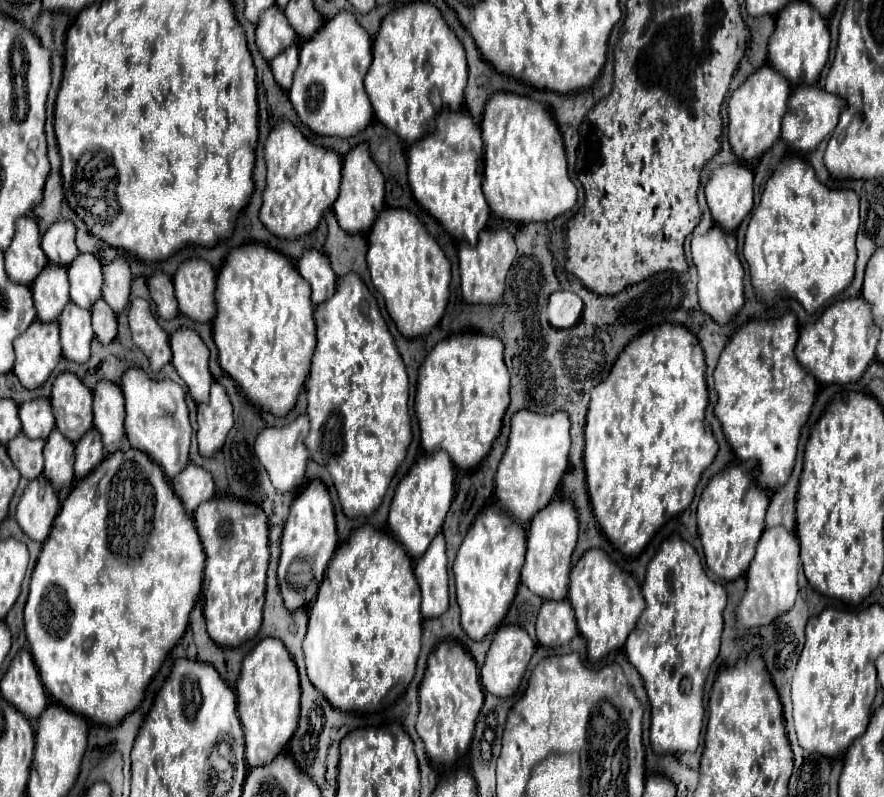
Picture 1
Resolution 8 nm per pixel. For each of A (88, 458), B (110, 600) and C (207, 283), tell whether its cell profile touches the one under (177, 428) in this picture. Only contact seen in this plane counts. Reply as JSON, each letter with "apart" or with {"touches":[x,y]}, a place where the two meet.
{"A":"apart","B":{"touches":[151,459]},"C":"apart"}

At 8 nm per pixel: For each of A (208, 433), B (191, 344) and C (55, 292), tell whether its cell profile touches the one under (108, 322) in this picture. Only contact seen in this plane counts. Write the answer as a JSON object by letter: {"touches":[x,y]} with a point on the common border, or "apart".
{"A":"apart","B":"apart","C":"apart"}

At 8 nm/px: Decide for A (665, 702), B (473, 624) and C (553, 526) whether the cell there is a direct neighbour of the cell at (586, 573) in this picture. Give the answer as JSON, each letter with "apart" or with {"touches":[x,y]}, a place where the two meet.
{"A":{"touches":[638,617]},"B":"apart","C":{"touches":[568,582]}}

